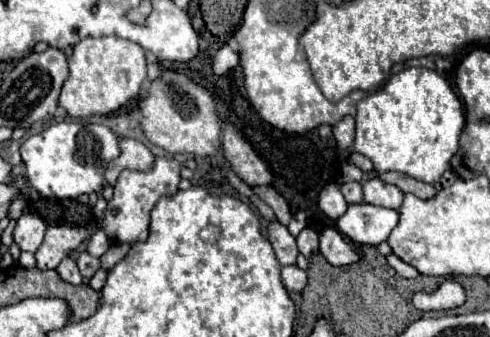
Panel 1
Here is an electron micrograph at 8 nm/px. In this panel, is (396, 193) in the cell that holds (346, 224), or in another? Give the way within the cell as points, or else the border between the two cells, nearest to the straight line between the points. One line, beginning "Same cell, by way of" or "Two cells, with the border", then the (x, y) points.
Two cells, with the border (363, 192), (364, 202), (368, 202), (368, 204), (373, 204), (374, 206), (384, 206), (384, 208), (398, 208)

